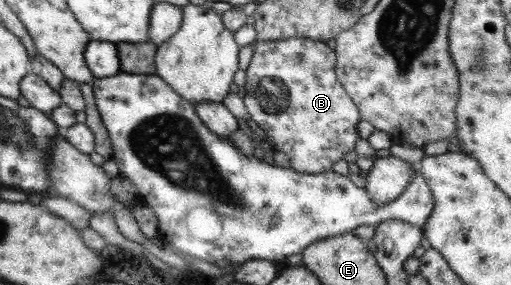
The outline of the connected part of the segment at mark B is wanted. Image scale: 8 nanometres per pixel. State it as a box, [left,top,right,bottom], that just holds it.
[243,37,360,174]

